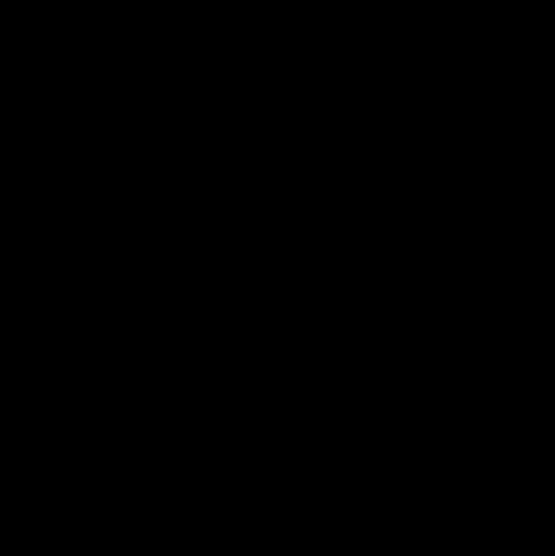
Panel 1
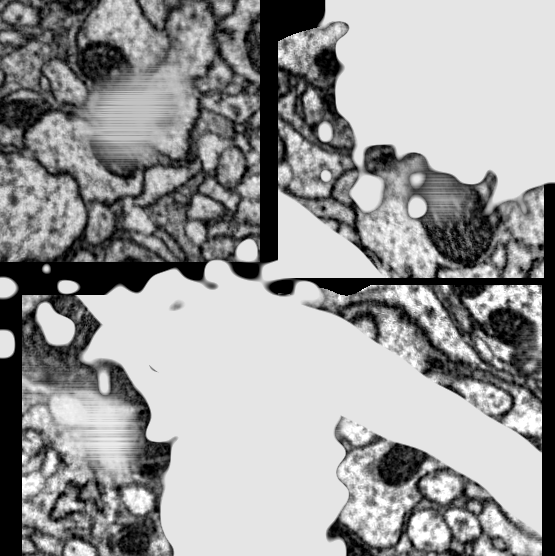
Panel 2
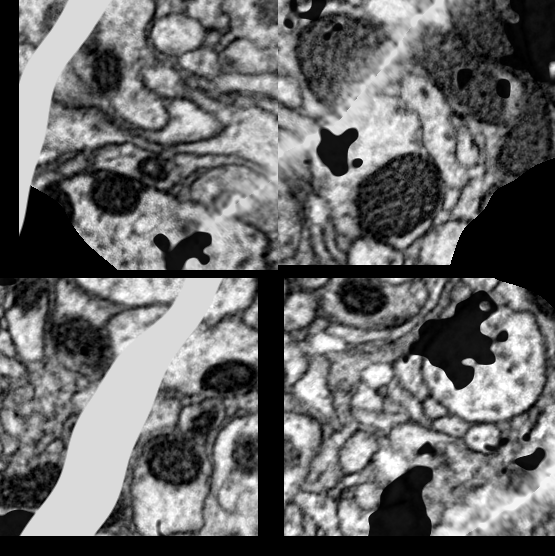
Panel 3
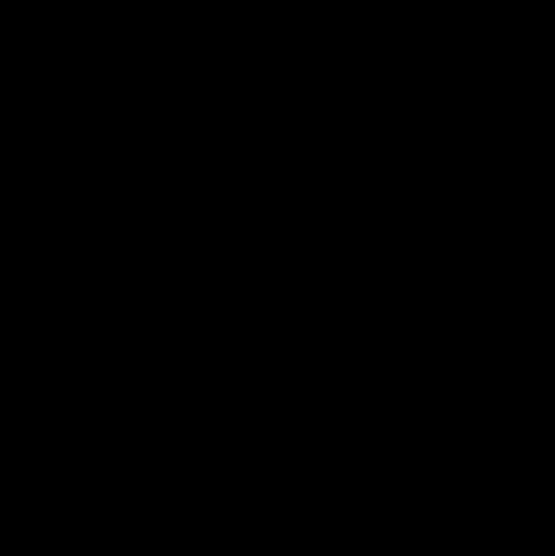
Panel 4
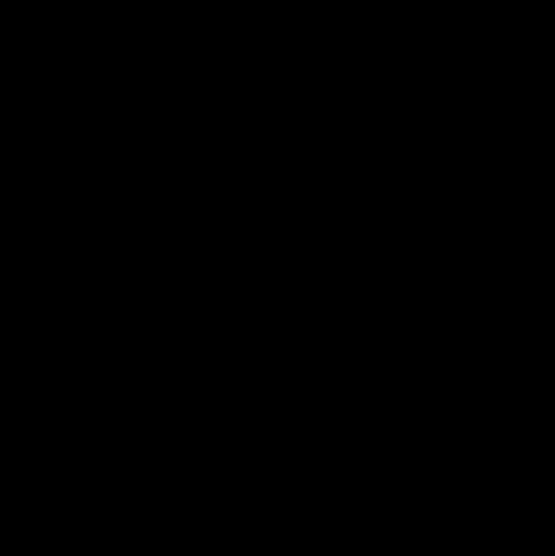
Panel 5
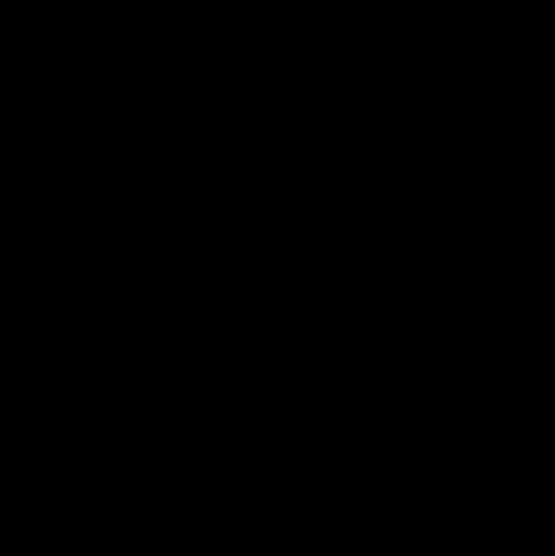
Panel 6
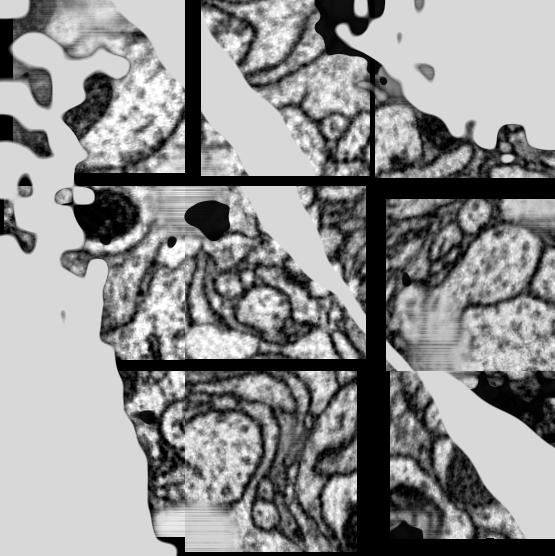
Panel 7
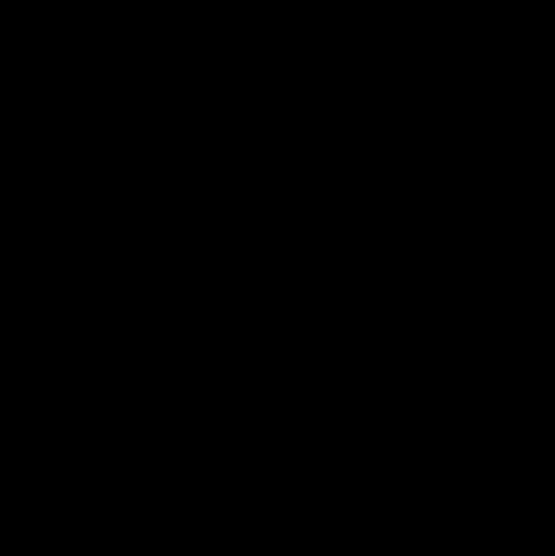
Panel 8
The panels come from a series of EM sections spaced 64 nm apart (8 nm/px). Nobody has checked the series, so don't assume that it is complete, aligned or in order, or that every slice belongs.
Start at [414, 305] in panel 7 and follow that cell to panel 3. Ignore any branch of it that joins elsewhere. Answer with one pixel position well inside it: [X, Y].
[272, 9]

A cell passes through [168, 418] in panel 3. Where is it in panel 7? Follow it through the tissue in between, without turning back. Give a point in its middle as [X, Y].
[474, 216]

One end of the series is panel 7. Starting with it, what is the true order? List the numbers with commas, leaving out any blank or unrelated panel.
7, 2, 3

